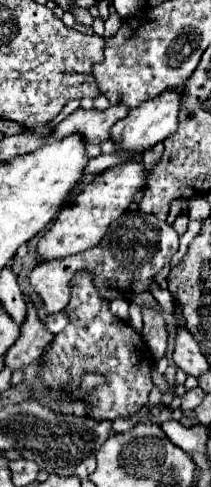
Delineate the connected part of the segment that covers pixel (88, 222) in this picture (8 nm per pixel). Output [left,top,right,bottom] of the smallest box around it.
[36,160,146,262]

